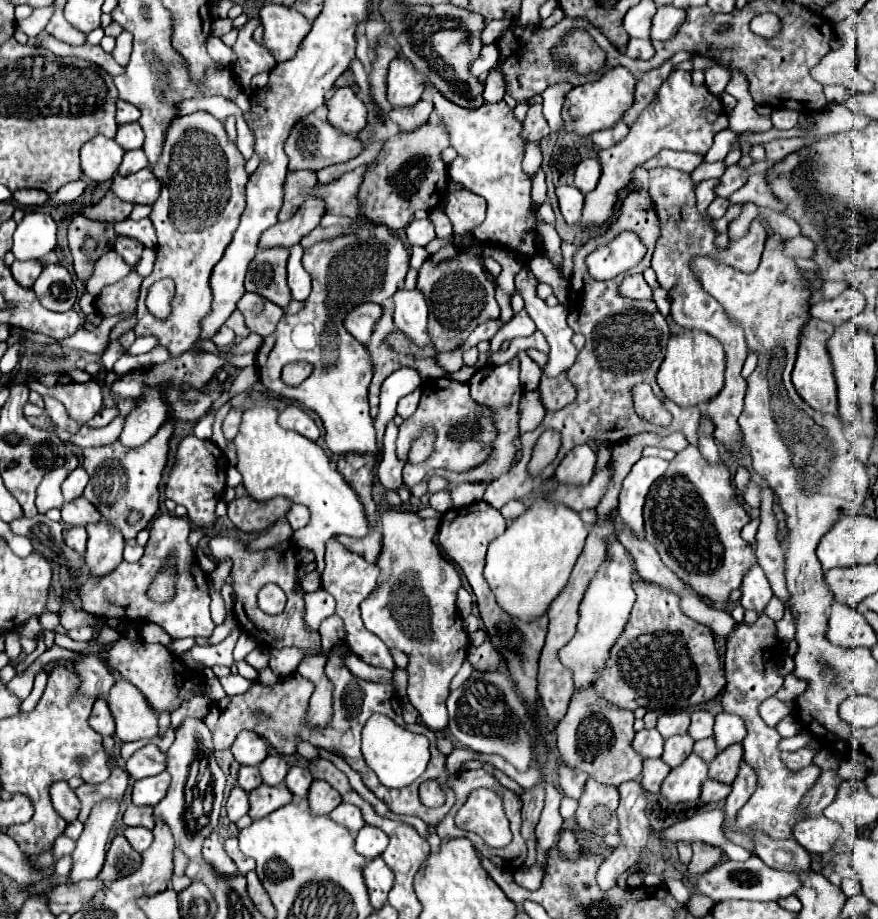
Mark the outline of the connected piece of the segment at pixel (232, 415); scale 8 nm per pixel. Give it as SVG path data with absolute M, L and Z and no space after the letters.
M230 409L230 413L228 413L226 419L224 419L224 425L222 425L224 437L226 437L226 439L234 439L234 437L238 435L240 423L242 423L242 411L240 411L240 409Z

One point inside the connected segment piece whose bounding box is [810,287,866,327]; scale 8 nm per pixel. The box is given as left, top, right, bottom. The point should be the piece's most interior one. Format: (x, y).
(847, 305)

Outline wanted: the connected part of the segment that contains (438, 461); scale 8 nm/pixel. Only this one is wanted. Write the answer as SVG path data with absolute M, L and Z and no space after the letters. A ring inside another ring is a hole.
M446 377L424 381L422 399L418 403L418 409L398 427L398 439L396 439L396 453L398 459L404 461L404 485L412 487L424 477L428 477L434 469L448 469L448 471L464 471L472 465L482 463L488 457L488 451L492 449L492 441L496 437L496 429L492 423L492 413L478 407L472 397L466 383L458 383ZM432 427L436 433L434 439L434 451L428 459L422 463L410 463L408 453L416 437L422 429Z

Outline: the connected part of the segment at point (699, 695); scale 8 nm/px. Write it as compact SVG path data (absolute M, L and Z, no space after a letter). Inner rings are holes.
M634 581L636 603L628 625L612 647L612 657L594 689L600 697L622 709L646 707L670 713L714 699L724 687L724 669L718 661L714 635L680 611L676 595L654 583ZM666 633L666 635L652 635Z

